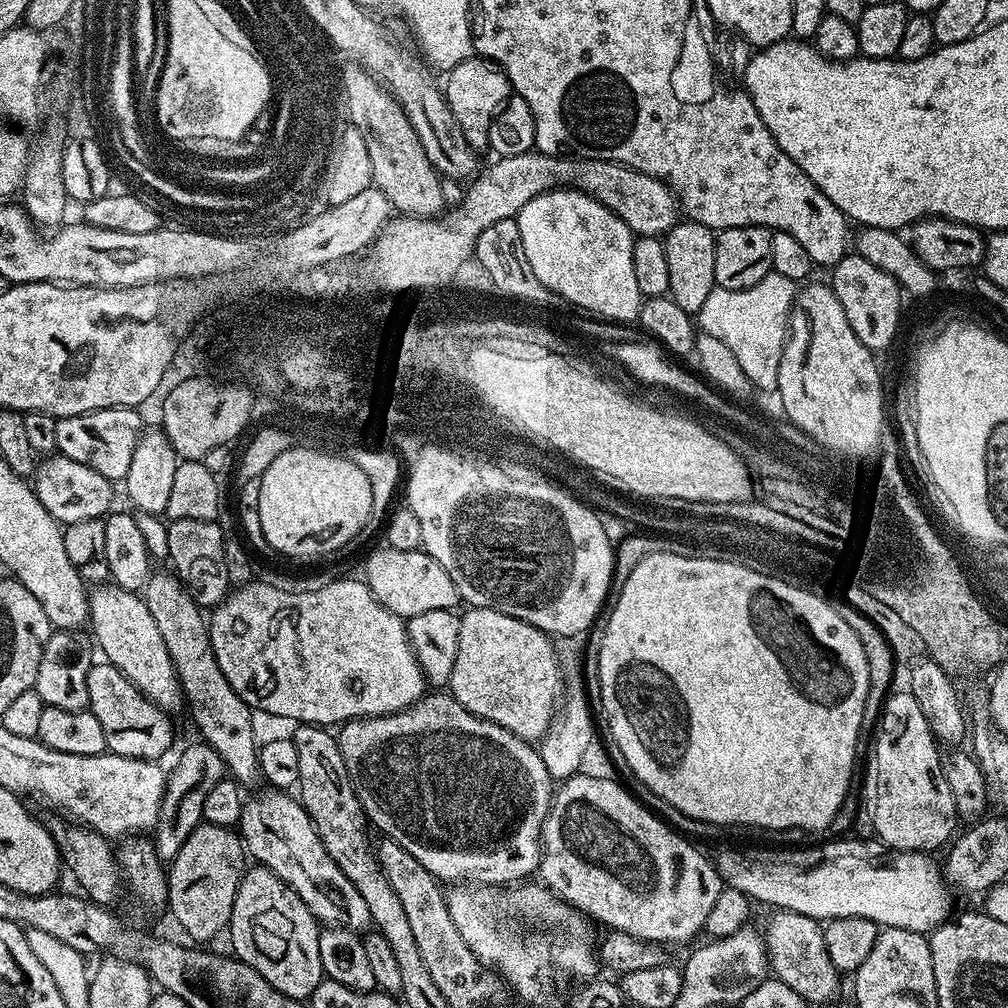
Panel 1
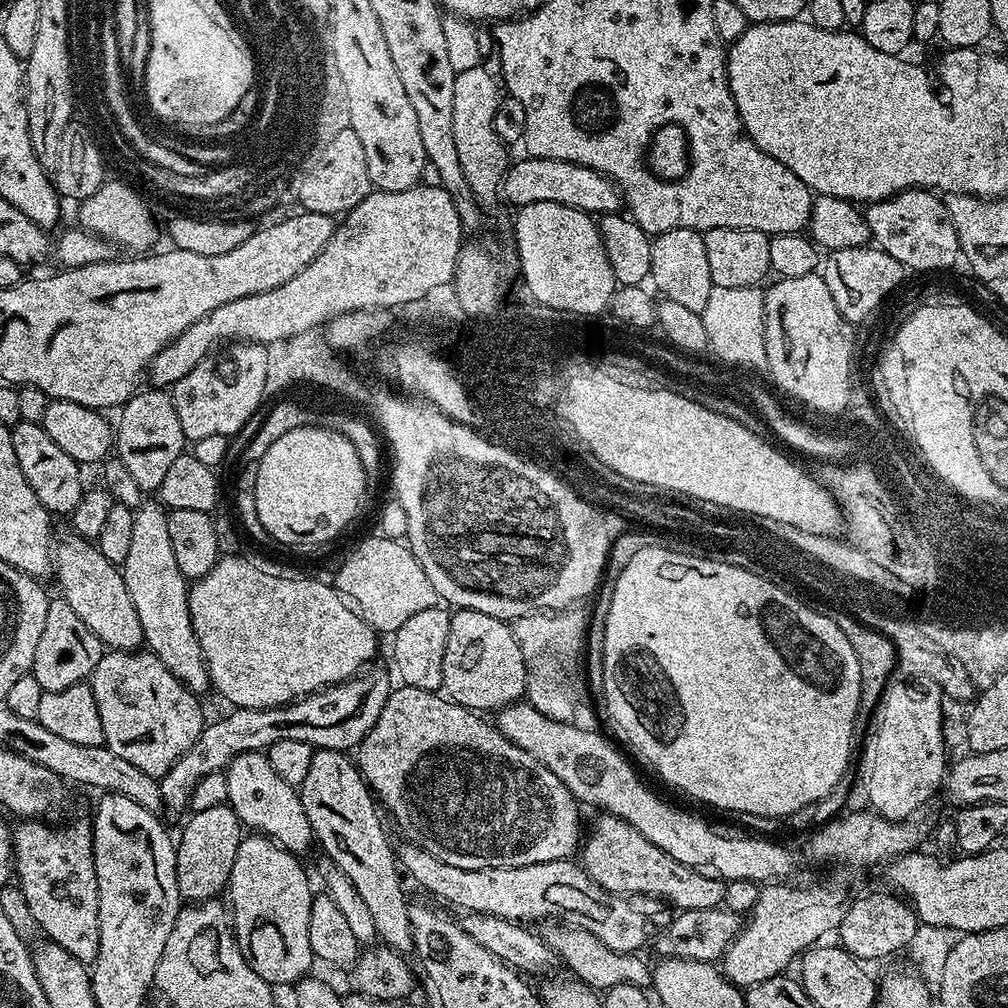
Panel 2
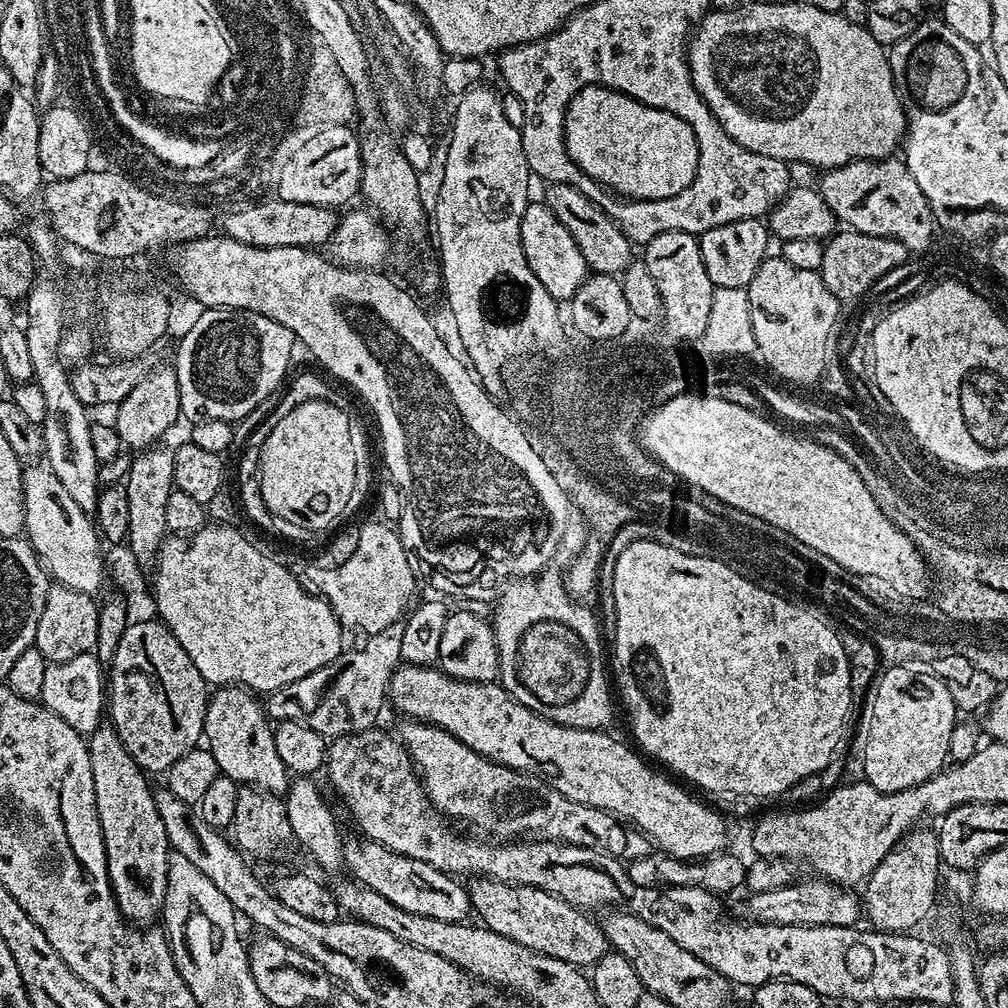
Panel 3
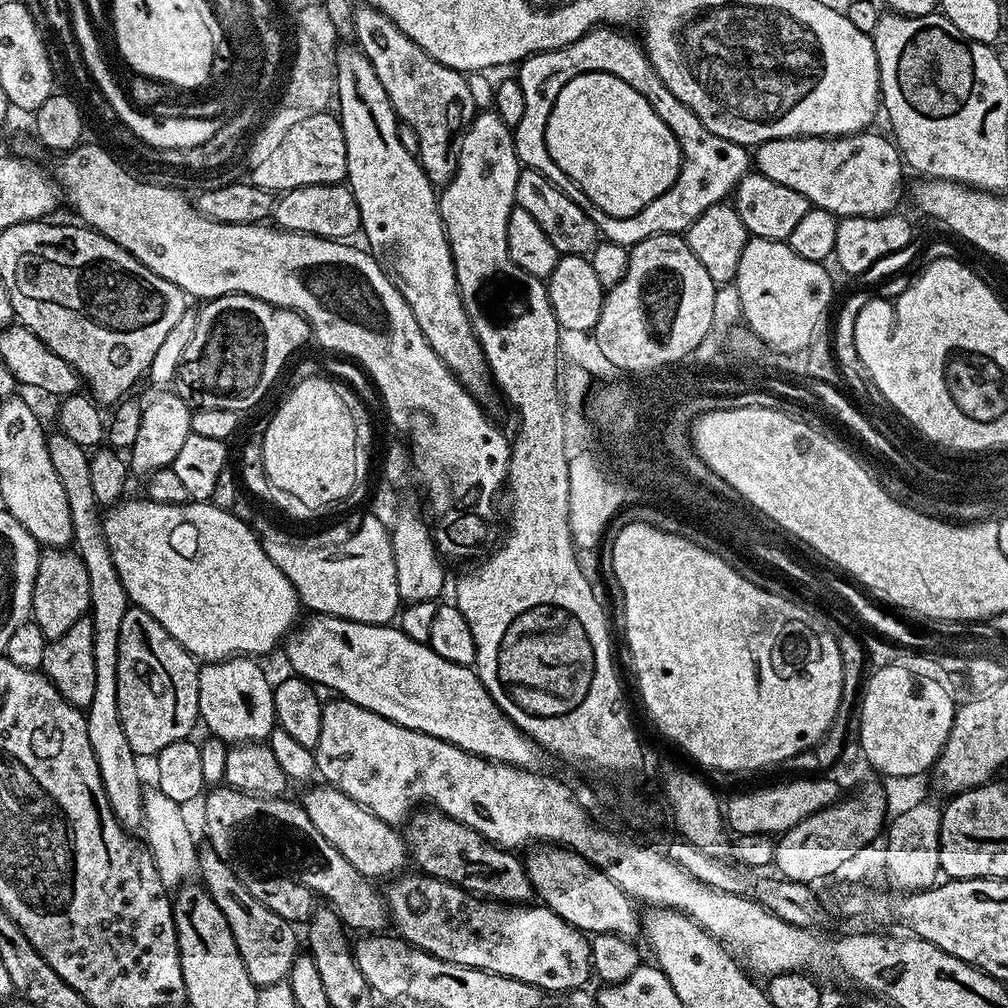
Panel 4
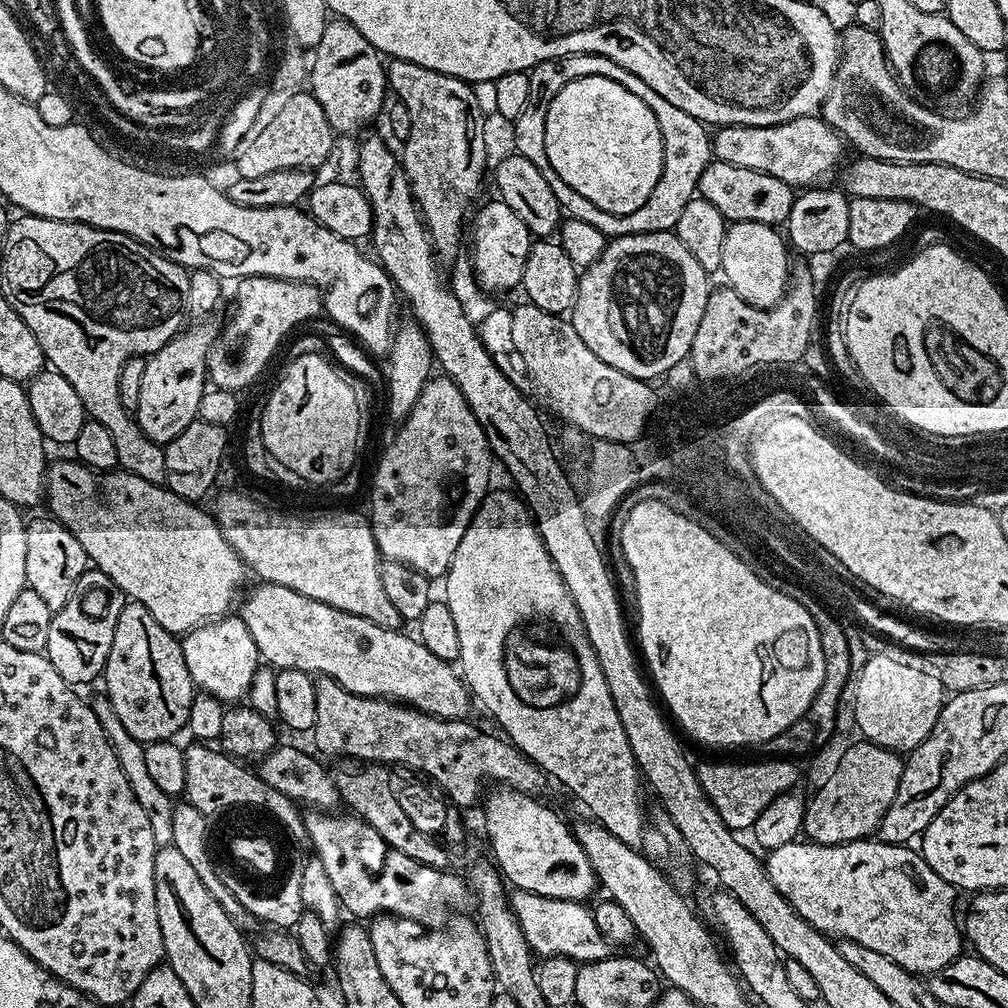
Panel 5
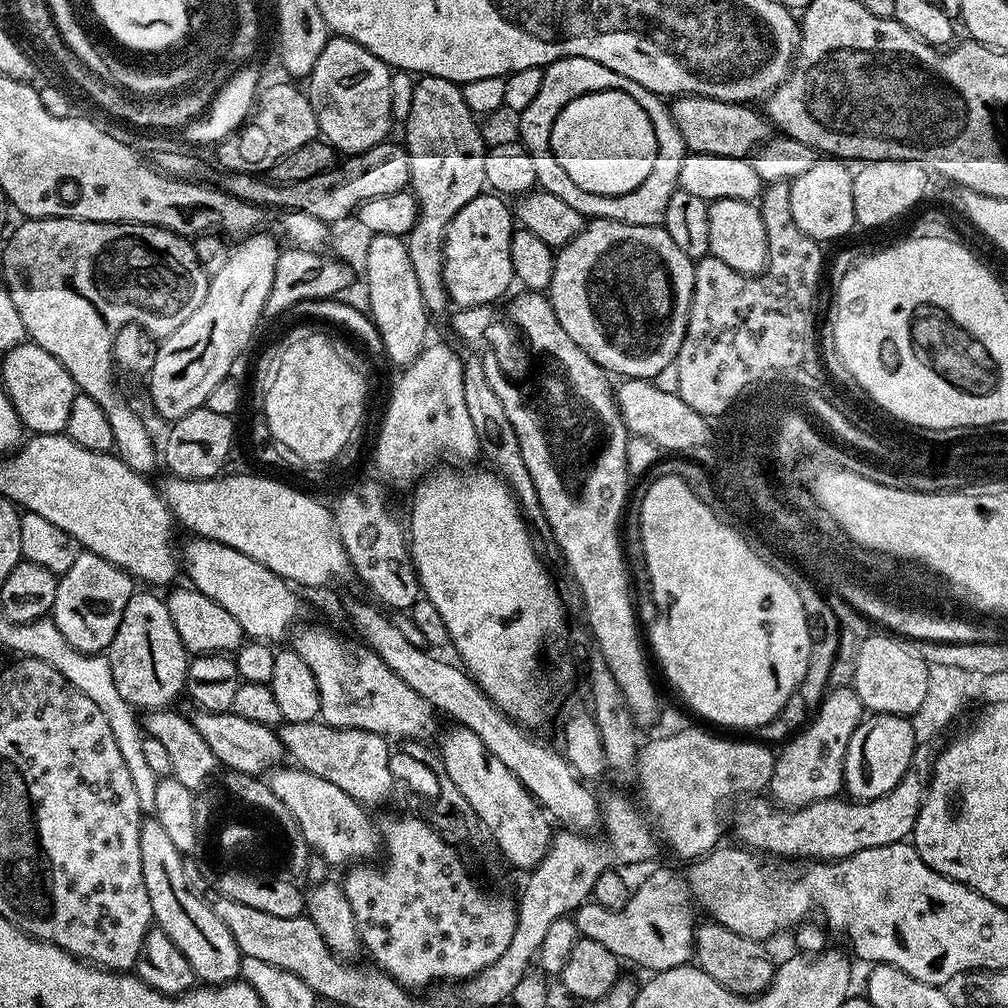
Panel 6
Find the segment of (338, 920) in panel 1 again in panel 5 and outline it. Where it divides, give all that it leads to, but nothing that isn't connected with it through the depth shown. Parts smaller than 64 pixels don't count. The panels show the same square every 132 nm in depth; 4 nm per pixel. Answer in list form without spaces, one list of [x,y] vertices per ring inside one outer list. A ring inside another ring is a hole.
[[[236,614],[221,616],[219,620],[210,620],[206,624],[199,624],[193,632],[183,633],[180,649],[186,658],[186,670],[190,670],[193,685],[201,693],[216,696],[223,702],[243,701],[250,690],[254,674],[262,666],[258,646],[254,646],[254,638],[250,638],[250,630],[246,630],[246,622]]]

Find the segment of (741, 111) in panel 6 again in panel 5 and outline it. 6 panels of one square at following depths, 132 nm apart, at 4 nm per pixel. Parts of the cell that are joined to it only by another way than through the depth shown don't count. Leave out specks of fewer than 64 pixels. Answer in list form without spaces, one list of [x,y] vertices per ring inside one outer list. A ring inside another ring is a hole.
[[[816,114],[778,126],[720,126],[715,132],[710,140],[710,152],[715,159],[730,162],[730,166],[758,170],[758,174],[770,174],[770,178],[778,178],[796,190],[827,185],[845,159],[846,141]]]

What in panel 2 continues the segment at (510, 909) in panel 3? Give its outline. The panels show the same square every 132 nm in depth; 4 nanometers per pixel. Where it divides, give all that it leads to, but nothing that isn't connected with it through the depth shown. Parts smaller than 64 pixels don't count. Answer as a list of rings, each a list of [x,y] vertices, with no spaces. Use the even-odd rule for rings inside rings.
[[[556,922],[549,932],[543,933],[544,941],[551,946],[556,953],[556,959],[561,965],[565,964],[567,971],[575,979],[589,984],[597,990],[607,990],[619,984],[638,986],[645,990],[652,986],[652,968],[650,964],[636,952],[616,952],[609,946],[607,940],[600,940],[590,930],[579,926],[573,926],[568,922]]]

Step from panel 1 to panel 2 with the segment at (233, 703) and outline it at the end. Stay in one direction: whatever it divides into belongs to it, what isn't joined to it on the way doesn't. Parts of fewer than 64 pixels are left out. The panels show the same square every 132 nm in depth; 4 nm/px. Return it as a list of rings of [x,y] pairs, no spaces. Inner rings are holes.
[[[145,502],[135,509],[135,514],[130,551],[126,554],[122,571],[125,589],[130,590],[130,602],[134,610],[138,610],[138,622],[142,622],[140,634],[144,636],[147,651],[153,652],[192,692],[204,694],[210,688],[208,667],[190,618],[190,584],[182,570],[178,570],[174,549],[170,547],[168,512],[159,502]]]

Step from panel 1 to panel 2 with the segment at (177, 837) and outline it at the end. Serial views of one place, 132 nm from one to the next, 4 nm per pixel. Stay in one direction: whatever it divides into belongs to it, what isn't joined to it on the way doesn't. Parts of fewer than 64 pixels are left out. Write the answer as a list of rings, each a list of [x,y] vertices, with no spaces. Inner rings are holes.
[[[369,667],[349,680],[343,680],[340,684],[331,684],[328,688],[321,688],[318,692],[311,692],[309,696],[301,696],[290,704],[283,704],[277,708],[236,708],[232,710],[225,720],[216,720],[205,727],[204,733],[178,758],[178,762],[165,776],[159,777],[164,808],[167,811],[180,812],[187,809],[192,803],[194,786],[206,778],[206,774],[224,772],[233,756],[243,752],[264,752],[274,742],[283,742],[285,738],[294,738],[298,742],[311,744],[313,749],[329,748],[335,752],[347,753],[348,748],[355,749],[366,738],[366,734],[378,722],[378,714],[382,714],[382,706],[386,706],[390,683],[388,676],[380,668]]]

